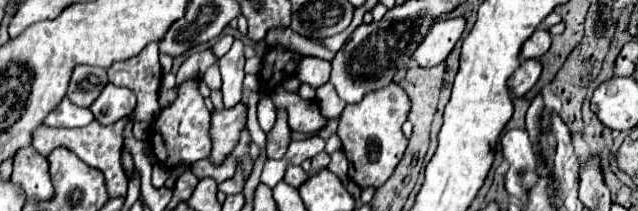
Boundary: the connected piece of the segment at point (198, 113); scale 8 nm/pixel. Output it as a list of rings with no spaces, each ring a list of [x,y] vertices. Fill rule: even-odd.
[[[195,79],[183,81],[179,87],[179,97],[175,103],[165,107],[159,113],[159,119],[149,129],[149,143],[151,151],[165,167],[173,167],[177,163],[195,163],[199,159],[207,159],[211,153],[211,111],[205,107],[201,93],[197,91]]]

